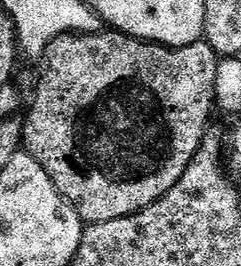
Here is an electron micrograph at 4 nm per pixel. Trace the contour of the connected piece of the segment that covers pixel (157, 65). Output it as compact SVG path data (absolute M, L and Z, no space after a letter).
M100 31L98 33L63 33L57 39L47 44L47 50L43 52L41 64L43 70L39 73L39 90L35 93L35 102L26 110L27 117L23 121L23 149L30 153L37 163L49 175L55 189L63 196L64 201L69 202L83 222L96 225L105 223L109 219L121 219L134 213L140 213L145 207L152 205L157 199L161 199L185 175L193 155L201 147L203 138L209 132L207 124L211 121L211 111L215 102L214 83L217 79L217 67L220 60L218 53L200 39L192 45L182 45L172 49L170 45L156 45L153 41L140 41L138 37L128 37L122 31Z

